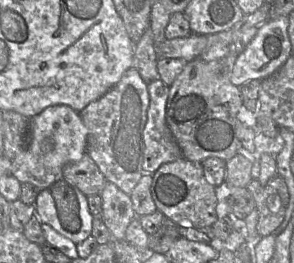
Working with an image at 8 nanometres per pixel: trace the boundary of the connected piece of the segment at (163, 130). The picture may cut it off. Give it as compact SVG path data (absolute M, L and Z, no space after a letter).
M161 79L149 82L149 107L143 131L144 159L142 171L154 174L166 163L182 159L182 150L166 122L166 104L169 86Z

